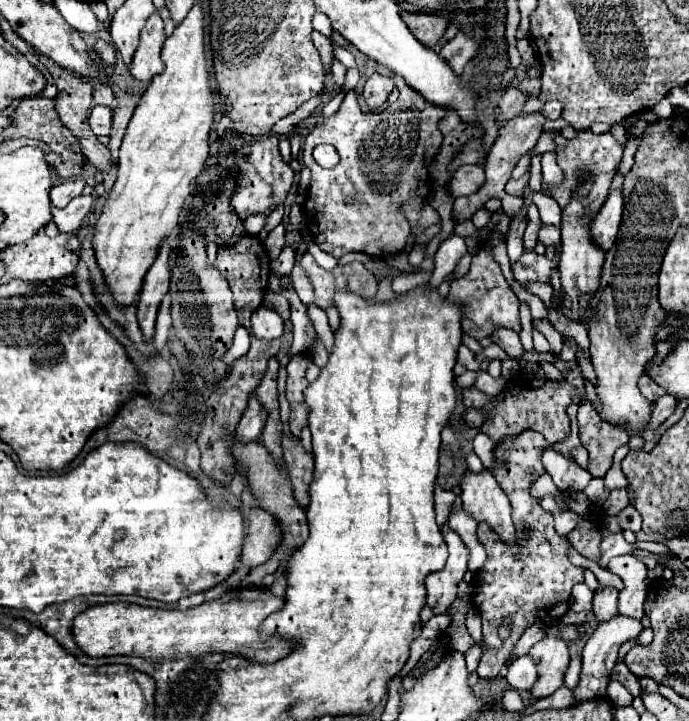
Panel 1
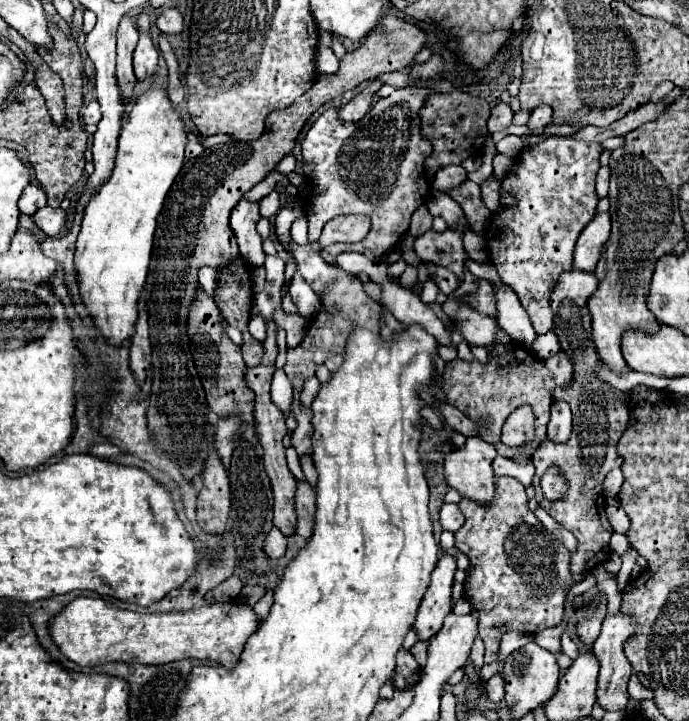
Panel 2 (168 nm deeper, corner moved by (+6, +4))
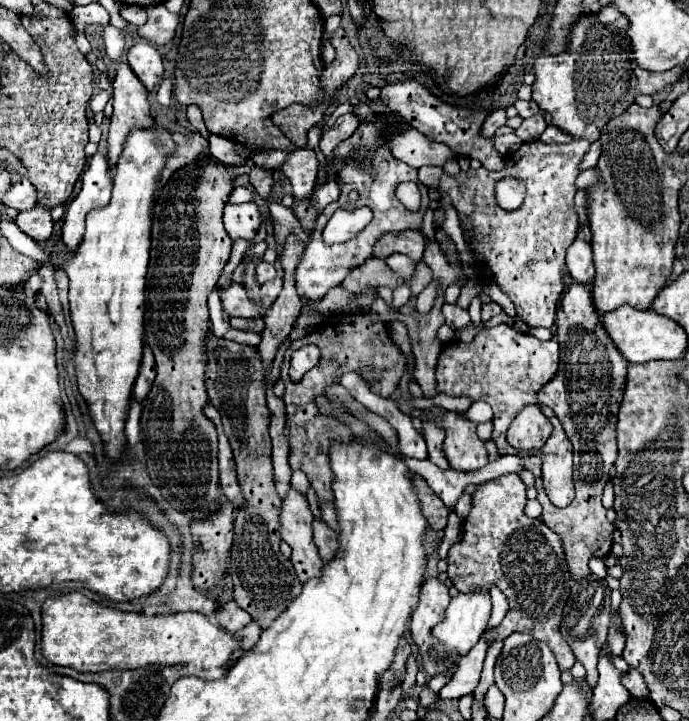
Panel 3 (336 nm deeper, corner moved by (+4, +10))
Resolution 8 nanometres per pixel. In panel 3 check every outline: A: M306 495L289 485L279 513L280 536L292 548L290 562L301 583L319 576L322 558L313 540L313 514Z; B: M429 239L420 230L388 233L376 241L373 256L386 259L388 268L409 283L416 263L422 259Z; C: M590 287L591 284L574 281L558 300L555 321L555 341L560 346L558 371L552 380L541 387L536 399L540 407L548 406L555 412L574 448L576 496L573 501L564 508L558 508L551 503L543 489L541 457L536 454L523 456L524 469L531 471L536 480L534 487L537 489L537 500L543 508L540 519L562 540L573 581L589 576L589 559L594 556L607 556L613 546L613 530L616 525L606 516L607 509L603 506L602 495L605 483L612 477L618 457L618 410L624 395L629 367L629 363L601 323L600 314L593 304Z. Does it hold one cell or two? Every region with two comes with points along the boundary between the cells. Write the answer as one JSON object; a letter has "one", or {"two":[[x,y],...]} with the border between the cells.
{"A":"one","B":{"two":[[385,258],[394,252],[399,252],[416,262]]},"C":"one"}

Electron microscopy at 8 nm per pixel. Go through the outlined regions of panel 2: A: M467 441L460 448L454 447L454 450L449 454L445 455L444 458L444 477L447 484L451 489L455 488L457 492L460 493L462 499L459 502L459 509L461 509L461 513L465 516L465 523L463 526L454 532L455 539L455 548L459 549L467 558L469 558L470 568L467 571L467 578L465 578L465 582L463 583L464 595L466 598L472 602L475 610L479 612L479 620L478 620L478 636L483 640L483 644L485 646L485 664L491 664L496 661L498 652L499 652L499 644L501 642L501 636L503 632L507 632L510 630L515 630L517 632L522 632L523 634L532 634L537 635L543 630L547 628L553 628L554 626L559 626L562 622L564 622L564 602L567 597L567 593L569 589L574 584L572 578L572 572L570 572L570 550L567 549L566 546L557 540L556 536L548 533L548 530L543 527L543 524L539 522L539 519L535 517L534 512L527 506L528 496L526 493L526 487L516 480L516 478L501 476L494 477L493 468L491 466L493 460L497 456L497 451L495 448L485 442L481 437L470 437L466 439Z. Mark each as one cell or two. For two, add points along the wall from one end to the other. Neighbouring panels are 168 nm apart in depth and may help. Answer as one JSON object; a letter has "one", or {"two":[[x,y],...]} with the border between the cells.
{"A":{"two":[[495,478],[493,483],[494,493],[487,503],[480,503],[465,496],[462,497]]}}

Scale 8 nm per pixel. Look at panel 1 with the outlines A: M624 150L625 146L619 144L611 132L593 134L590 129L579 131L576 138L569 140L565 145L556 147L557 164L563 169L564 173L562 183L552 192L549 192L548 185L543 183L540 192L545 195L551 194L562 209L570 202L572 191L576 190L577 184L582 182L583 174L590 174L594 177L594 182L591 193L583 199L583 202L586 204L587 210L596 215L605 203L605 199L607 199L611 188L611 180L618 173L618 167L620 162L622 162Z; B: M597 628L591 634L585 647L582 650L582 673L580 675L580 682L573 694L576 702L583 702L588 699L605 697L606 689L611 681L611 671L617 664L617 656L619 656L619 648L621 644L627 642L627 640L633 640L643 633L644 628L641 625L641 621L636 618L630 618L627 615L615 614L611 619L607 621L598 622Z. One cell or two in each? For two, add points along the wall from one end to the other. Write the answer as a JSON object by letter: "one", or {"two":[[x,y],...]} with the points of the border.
{"A":"one","B":"one"}

